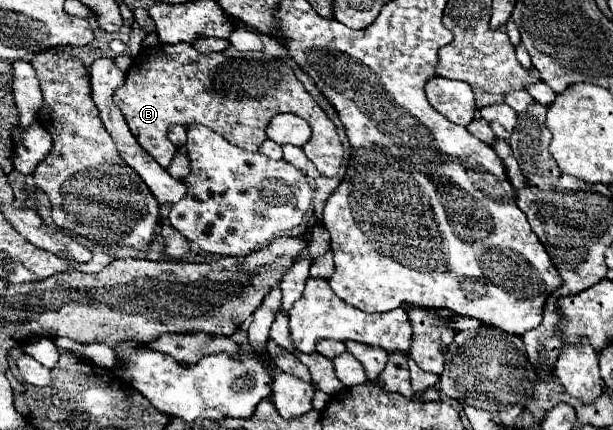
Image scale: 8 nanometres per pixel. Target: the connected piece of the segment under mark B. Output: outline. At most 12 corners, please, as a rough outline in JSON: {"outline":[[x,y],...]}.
{"outline":[[144,47],[114,93],[164,169],[170,125],[202,123],[258,151],[278,113],[308,121],[304,153],[334,177],[334,123],[280,61]]}

